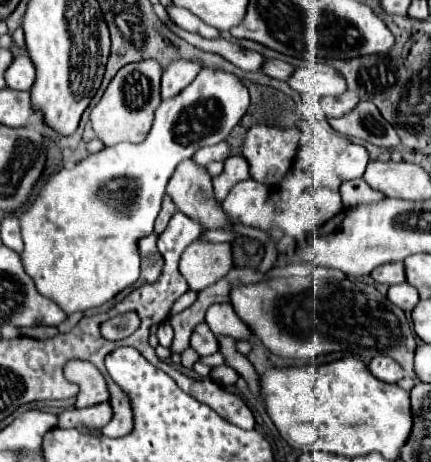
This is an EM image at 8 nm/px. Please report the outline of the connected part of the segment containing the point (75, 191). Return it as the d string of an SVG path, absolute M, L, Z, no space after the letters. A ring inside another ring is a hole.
M202 68L192 84L188 84L180 94L162 100L154 114L152 130L142 144L124 142L112 148L104 148L86 156L82 162L56 172L38 192L30 208L20 214L20 230L24 240L24 252L20 258L26 274L34 280L36 290L42 296L54 300L66 314L72 314L78 310L84 312L88 308L102 306L118 292L132 286L140 274L138 242L154 230L166 184L174 174L174 168L182 160L192 158L198 148L222 142L246 114L248 104L248 90L240 78L220 68ZM108 184L134 184L136 188L112 194Z

